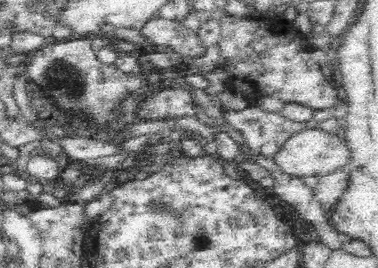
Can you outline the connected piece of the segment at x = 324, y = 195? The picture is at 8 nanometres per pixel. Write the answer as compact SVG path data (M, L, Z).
M340 168L328 176L319 177L318 183L311 188L312 196L320 203L324 217L330 220L336 204L340 202L340 196L346 192L349 185L349 171Z

